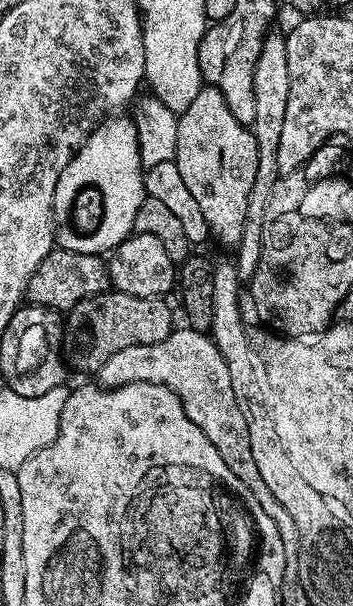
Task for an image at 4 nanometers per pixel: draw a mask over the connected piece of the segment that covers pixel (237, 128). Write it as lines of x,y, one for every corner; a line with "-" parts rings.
208,85
202,86
177,123
176,169
198,202
214,240
234,246
245,228
247,202
258,169
258,145
252,130
235,119
223,93

